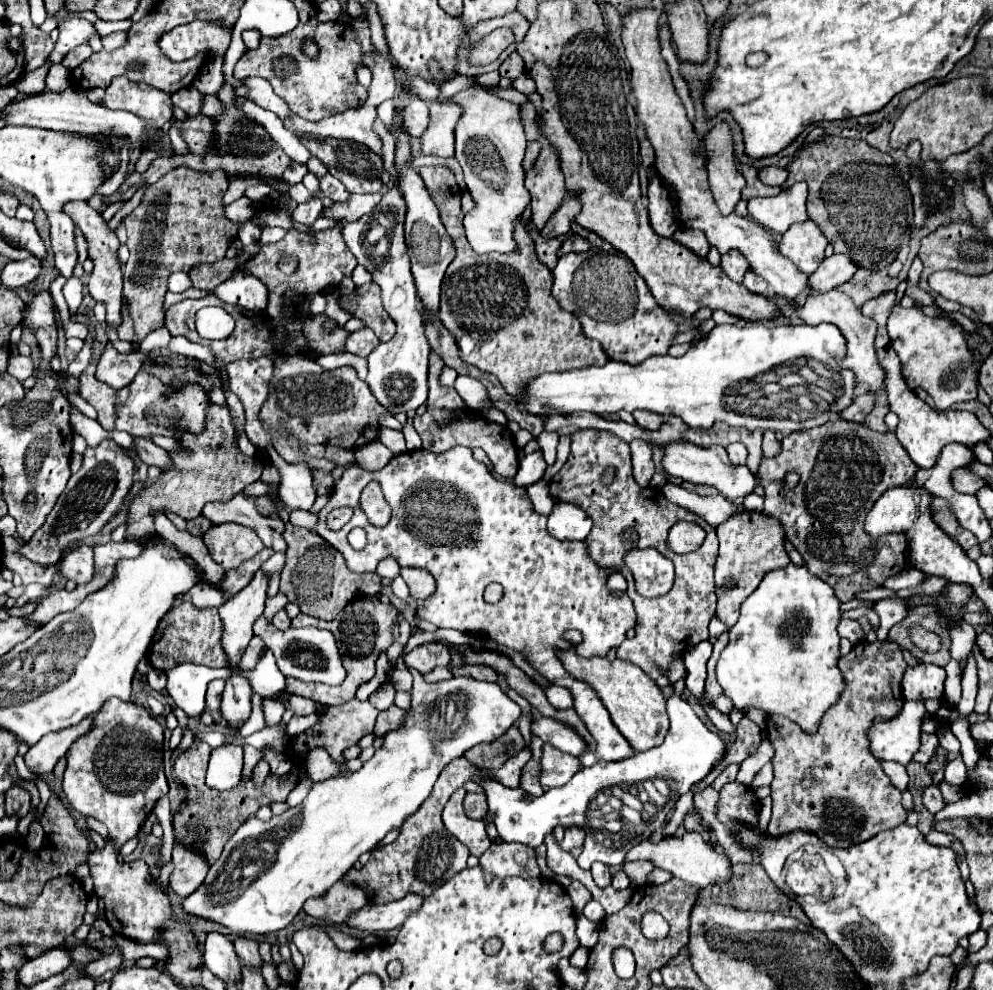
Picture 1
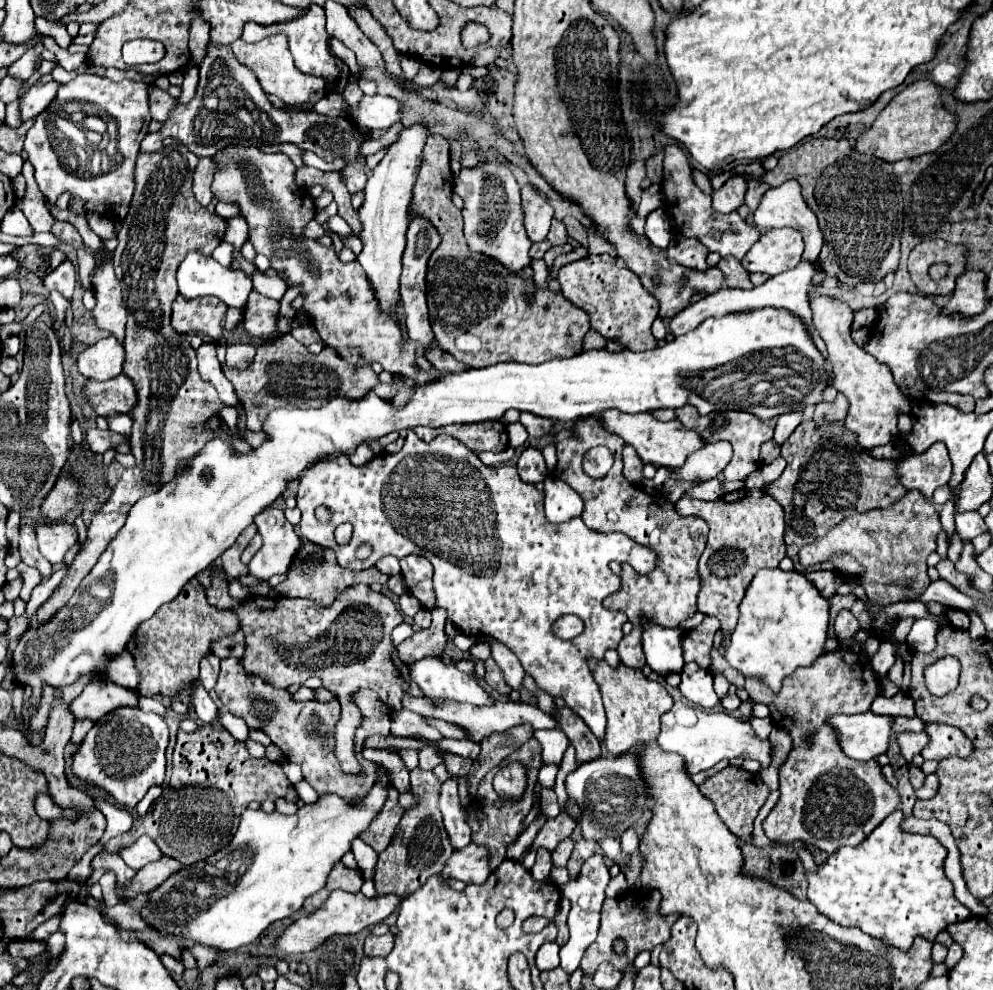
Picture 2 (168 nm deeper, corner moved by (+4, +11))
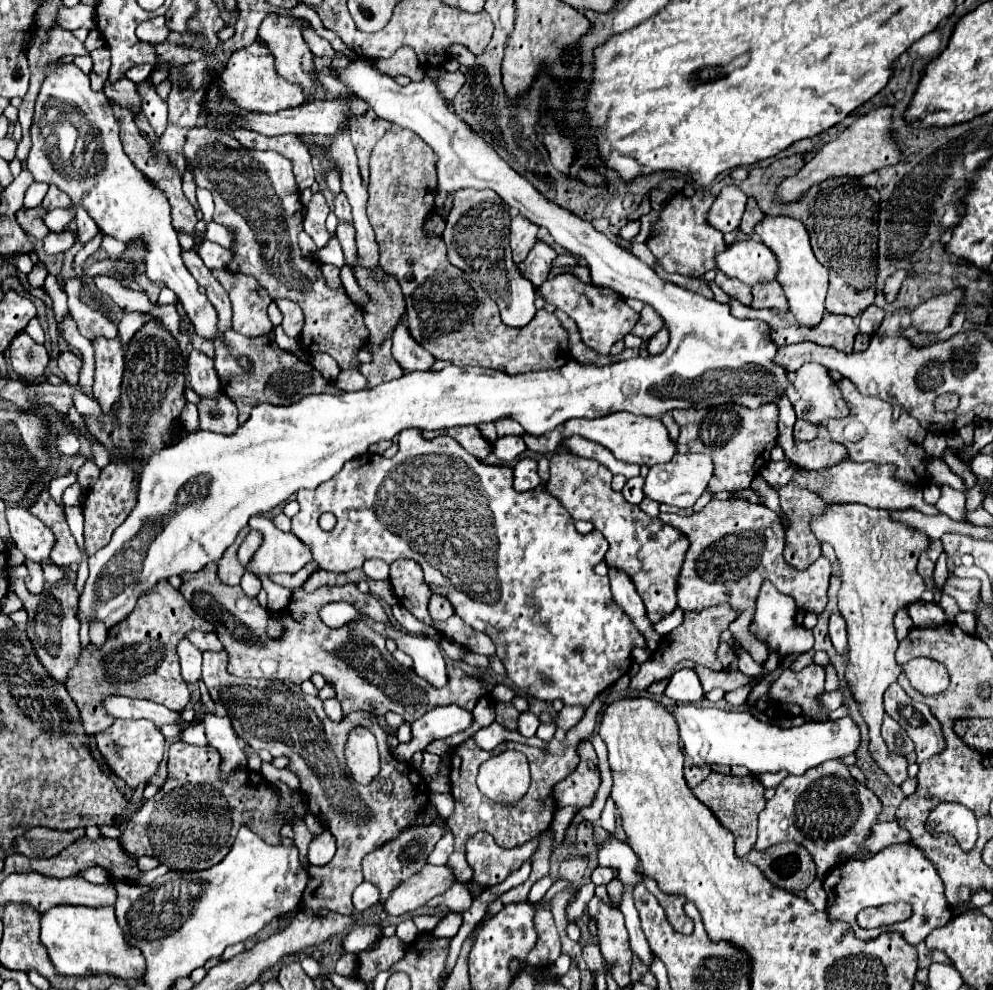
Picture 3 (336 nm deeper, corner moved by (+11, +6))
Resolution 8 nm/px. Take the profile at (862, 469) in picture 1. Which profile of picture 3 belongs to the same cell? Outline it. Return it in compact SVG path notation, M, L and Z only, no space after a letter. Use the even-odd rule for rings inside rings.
M793 483L785 485L785 489L779 489L779 499L781 499L781 511L789 519L789 527L785 529L785 551L783 551L783 557L795 569L807 569L813 561L817 561L819 555L823 555L821 553L821 545L817 543L809 521L813 517L821 517L821 513L825 513L825 509L831 503L827 503L823 497L817 497L817 493L809 493L807 489L797 489L797 485L793 485Z

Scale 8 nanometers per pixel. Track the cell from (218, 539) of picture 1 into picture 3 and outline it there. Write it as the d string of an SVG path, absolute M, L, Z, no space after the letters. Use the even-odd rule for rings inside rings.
M249 527L241 529L235 543L231 547L227 547L227 551L223 553L223 557L217 563L219 565L219 577L221 577L221 581L225 581L225 585L239 585L239 581L241 581L241 577L245 573L243 565L239 565L239 561L237 561L237 549L243 543L243 539L247 537L249 531L251 531Z

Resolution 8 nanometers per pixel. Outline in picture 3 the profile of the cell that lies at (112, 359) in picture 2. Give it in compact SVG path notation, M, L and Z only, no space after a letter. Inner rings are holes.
M61 353L59 355L59 369L65 373L65 383L75 387L79 385L79 373L81 373L81 359L75 353Z

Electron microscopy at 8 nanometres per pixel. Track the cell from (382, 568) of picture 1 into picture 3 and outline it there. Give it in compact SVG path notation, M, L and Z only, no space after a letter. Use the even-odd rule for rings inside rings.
M367 559L363 565L363 571L367 573L369 579L389 579L389 565L381 559Z

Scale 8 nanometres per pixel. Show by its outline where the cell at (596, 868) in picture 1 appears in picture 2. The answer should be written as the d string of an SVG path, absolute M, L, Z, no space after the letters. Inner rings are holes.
M600 854L590 856L580 870L580 876L574 882L568 882L566 886L562 886L562 896L570 900L572 908L568 914L568 928L570 928L570 940L568 944L560 950L560 968L564 968L568 974L572 974L578 966L580 966L580 958L584 956L588 944L596 938L596 928L600 924L600 908L604 902L604 888L610 880L608 868L604 866L604 858Z

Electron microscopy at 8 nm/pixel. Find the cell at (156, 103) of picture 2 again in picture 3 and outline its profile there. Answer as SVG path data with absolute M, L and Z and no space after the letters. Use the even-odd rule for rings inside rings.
M123 77L117 83L109 83L107 81L105 87L103 87L103 91L105 91L105 95L111 101L115 101L117 105L121 105L123 109L131 107L133 113L141 113L141 95L139 95L137 83L133 83L131 79Z

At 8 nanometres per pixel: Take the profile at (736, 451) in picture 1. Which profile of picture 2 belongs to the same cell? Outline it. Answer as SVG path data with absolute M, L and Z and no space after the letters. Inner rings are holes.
M726 442L704 444L704 448L688 456L684 466L670 468L670 478L676 482L690 482L690 484L696 484L700 480L702 484L716 478L728 466L730 458L732 458L732 446L728 446Z

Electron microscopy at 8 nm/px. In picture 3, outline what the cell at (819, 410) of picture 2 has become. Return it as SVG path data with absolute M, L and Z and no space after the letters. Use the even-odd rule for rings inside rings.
M797 421L795 423L795 437L801 441L811 441L819 435L821 425L809 425L807 421Z

